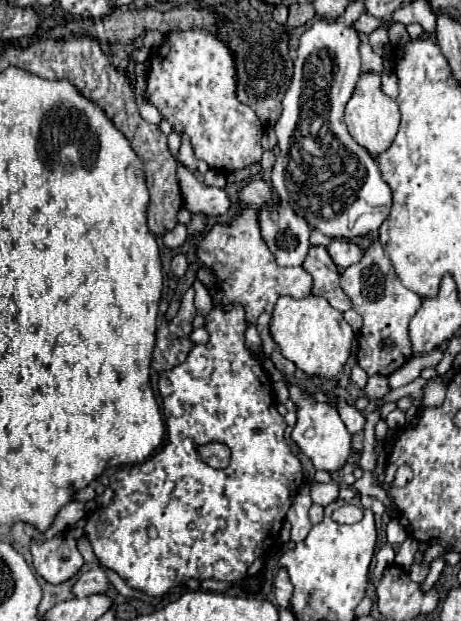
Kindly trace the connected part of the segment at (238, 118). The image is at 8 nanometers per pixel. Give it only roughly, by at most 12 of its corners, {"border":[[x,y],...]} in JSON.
{"border":[[172,31],[146,91],[198,159],[258,163],[264,125],[236,97],[230,45]]}

